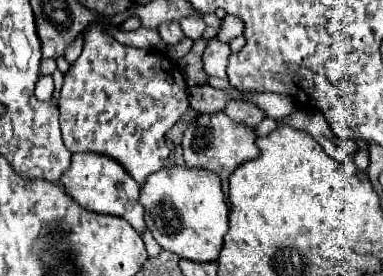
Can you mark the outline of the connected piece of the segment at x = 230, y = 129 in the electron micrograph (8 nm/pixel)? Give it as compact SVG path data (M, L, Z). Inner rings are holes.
M222 111L220 113L210 113L210 115L200 115L184 133L182 139L182 149L184 149L184 161L188 167L196 167L196 169L204 169L204 171L212 171L222 179L222 191L228 193L228 177L230 173L250 161L258 157L258 149L256 149L256 135L254 129L244 127L236 121L232 121L230 117L226 117Z

